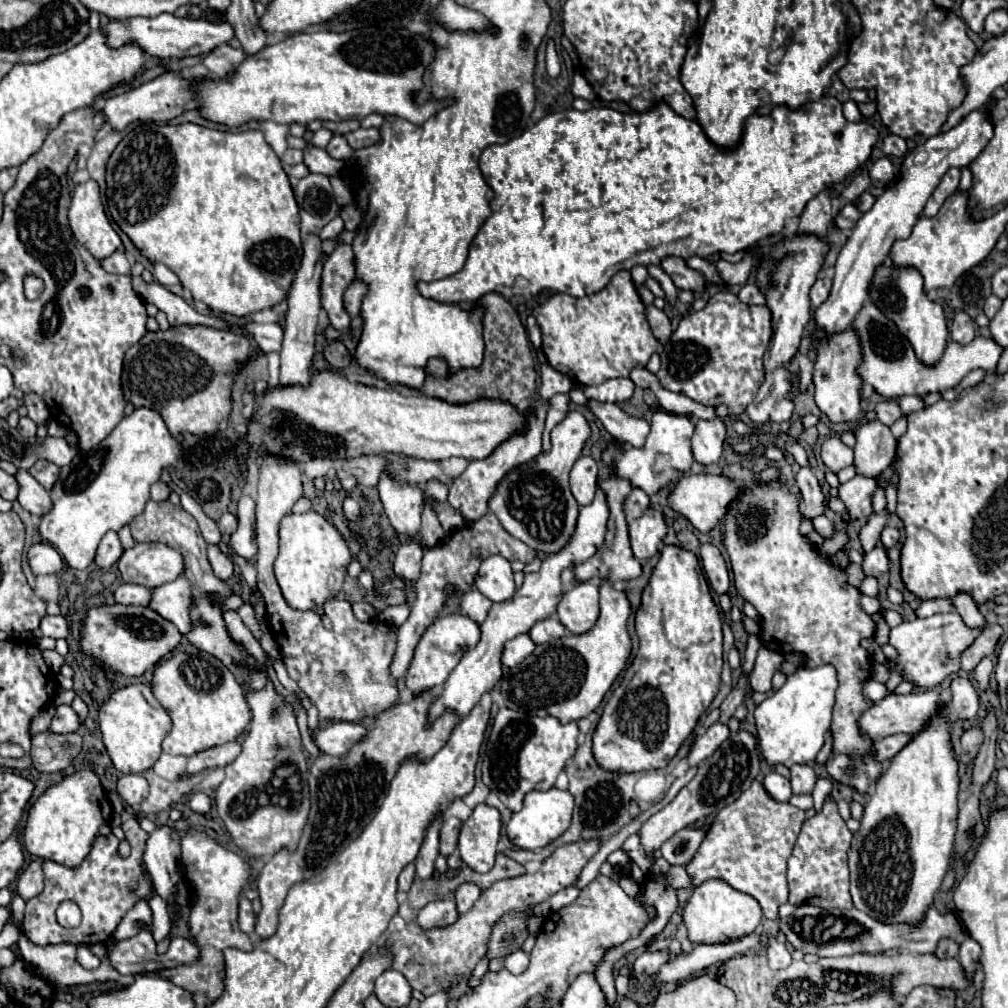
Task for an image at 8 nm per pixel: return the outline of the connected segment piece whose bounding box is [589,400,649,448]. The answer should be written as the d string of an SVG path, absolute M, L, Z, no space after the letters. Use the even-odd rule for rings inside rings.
M589 400L589 410L603 422L605 430L615 436L621 444L641 448L649 434L649 422L625 414L617 404L601 404Z

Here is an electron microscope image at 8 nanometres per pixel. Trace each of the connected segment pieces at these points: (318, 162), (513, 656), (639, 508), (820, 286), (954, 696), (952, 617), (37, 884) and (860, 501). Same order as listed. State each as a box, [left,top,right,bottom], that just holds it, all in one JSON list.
[[303,144,345,176],[501,634,535,668],[625,488,649,520],[811,276,831,308],[949,676,979,720],[889,612,985,688],[17,860,43,902],[839,474,877,520]]

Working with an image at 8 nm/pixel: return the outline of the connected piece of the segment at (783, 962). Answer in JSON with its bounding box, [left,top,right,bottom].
[767,938,791,968]

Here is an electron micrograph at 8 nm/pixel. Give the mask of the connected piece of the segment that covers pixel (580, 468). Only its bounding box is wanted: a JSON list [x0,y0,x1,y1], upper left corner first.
[571,456,599,506]

